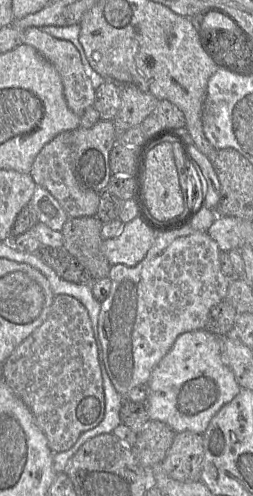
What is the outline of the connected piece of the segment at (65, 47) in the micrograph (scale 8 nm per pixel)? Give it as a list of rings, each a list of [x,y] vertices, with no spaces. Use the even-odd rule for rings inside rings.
[[[28,27],[23,30],[22,44],[34,47],[45,59],[53,64],[60,74],[64,97],[68,107],[81,117],[84,110],[93,105],[95,89],[92,86],[90,78],[85,74],[80,54],[74,44],[67,40],[57,39],[41,31],[38,27]]]

